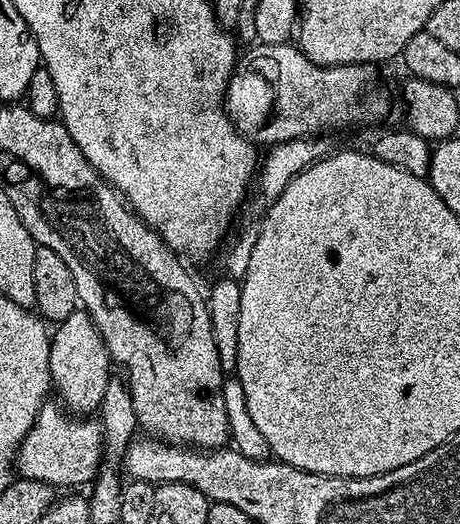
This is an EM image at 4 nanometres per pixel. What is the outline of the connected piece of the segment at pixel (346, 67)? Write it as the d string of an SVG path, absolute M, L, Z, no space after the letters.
M287 42L278 45L268 45L257 43L255 46L249 47L248 53L243 53L242 59L237 63L236 70L232 74L226 93L226 111L232 117L232 123L236 125L237 130L252 141L257 146L275 146L277 144L285 144L291 140L307 140L309 138L319 137L319 132L328 132L331 128L348 128L351 124L360 124L363 120L380 120L388 112L388 96L380 89L380 80L376 77L377 69L370 64L334 64L331 66L321 66L315 64L314 61L300 51L295 43Z

